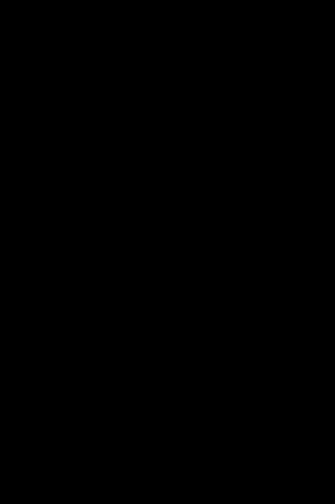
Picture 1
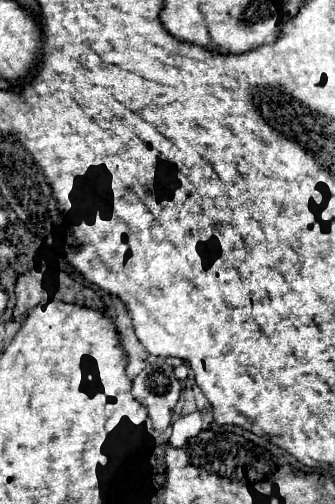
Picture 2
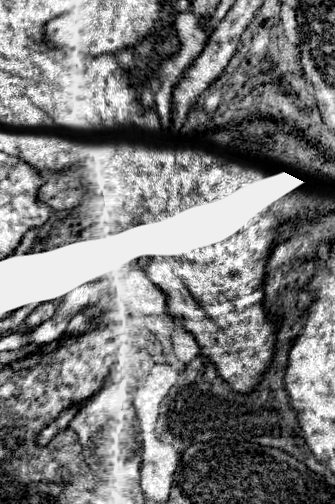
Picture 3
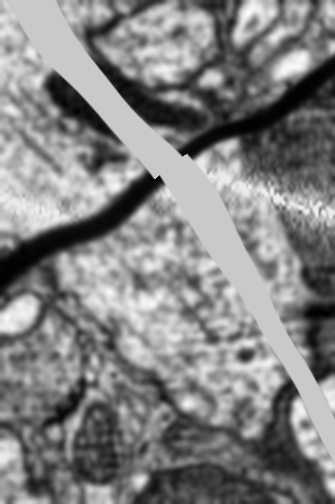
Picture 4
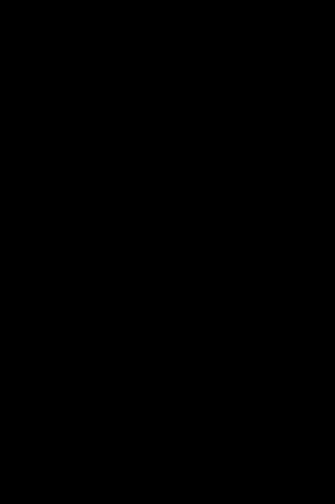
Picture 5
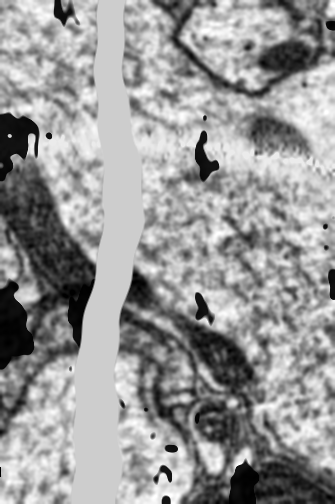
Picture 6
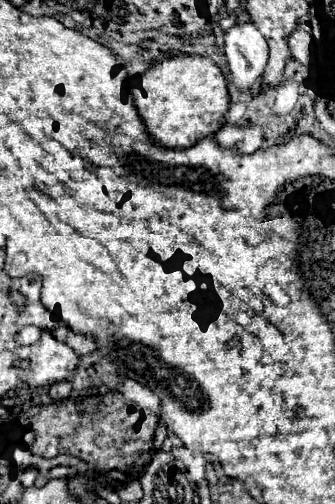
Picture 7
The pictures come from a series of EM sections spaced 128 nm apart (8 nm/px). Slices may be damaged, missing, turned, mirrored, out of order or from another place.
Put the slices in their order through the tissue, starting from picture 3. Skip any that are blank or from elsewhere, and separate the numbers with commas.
3, 4, 7, 6, 2

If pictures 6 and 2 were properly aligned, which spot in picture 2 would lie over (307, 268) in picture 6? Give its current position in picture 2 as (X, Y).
(265, 231)

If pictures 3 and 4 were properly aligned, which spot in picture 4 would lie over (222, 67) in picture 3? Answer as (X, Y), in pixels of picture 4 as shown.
(264, 86)

